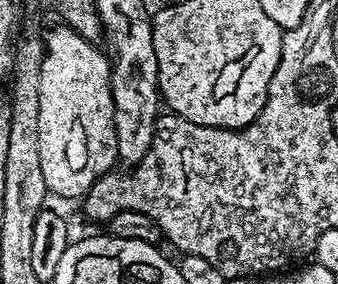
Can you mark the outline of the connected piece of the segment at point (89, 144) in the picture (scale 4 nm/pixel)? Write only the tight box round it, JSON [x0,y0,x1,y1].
[39,24,119,199]

